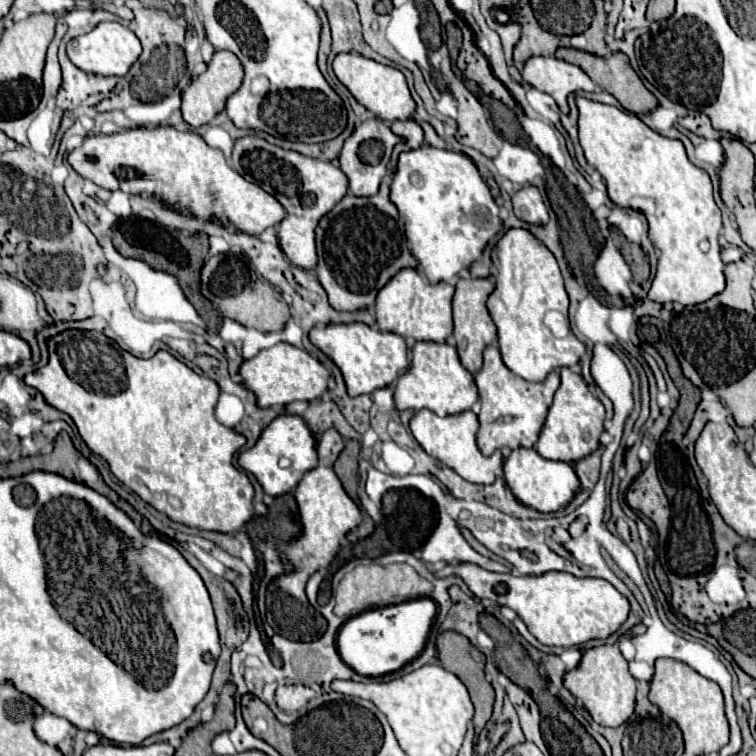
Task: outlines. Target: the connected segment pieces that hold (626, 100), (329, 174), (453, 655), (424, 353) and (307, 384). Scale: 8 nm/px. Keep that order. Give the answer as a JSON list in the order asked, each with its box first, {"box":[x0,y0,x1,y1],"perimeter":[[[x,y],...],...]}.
[{"box":[556,47,658,115],"perimeter":[[[560,47],[556,51],[556,57],[562,59],[562,61],[568,61],[568,63],[574,63],[578,65],[596,85],[600,85],[602,89],[606,89],[610,95],[614,95],[620,105],[636,115],[646,115],[650,113],[652,109],[658,107],[658,99],[644,87],[644,83],[640,81],[640,77],[636,75],[636,71],[630,67],[628,59],[624,53],[612,53],[610,57],[596,57],[592,53],[584,53],[584,51],[578,51],[578,49],[566,49],[566,47]]]},{"box":[232,135,348,271],"perimeter":[[[246,135],[246,137],[236,139],[234,151],[232,151],[232,165],[246,181],[260,185],[264,191],[268,191],[282,203],[282,207],[288,213],[286,219],[278,227],[282,251],[286,253],[292,265],[314,271],[318,265],[314,229],[318,221],[348,191],[348,177],[342,173],[342,169],[330,161],[312,159],[302,153],[270,145],[266,139],[256,137],[256,135]]]},{"box":[436,631,494,733],"perimeter":[[[444,631],[438,635],[436,639],[436,647],[438,647],[438,659],[442,663],[444,669],[448,669],[450,673],[454,673],[458,679],[462,679],[462,683],[466,685],[466,689],[470,691],[470,697],[472,697],[472,703],[476,707],[476,713],[474,713],[474,725],[476,725],[476,731],[480,733],[486,725],[486,721],[490,719],[492,715],[492,703],[494,703],[494,689],[492,685],[486,681],[484,677],[484,665],[486,665],[486,657],[460,633],[456,631]]]},{"box":[394,341,478,417],"perimeter":[[[420,341],[412,349],[410,369],[404,375],[400,375],[394,387],[394,401],[398,411],[430,409],[436,415],[446,417],[472,409],[478,401],[478,387],[474,383],[474,375],[464,369],[452,345]]]},{"box":[240,343,330,407],"perimeter":[[[276,343],[274,347],[264,349],[256,357],[244,361],[240,365],[240,375],[244,387],[256,395],[258,407],[288,405],[292,401],[314,401],[326,391],[330,379],[330,373],[318,359],[314,359],[304,349],[292,347],[288,343]]]}]

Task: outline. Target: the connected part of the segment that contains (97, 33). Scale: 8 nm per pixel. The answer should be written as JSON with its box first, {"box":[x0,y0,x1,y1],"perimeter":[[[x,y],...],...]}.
{"box":[66,23,142,75],"perimeter":[[[100,23],[90,33],[70,39],[66,45],[66,51],[68,51],[70,61],[86,73],[126,75],[128,69],[132,67],[132,63],[140,57],[142,45],[140,45],[138,37],[134,35],[134,31],[130,31],[128,27],[124,27],[120,23]]]}

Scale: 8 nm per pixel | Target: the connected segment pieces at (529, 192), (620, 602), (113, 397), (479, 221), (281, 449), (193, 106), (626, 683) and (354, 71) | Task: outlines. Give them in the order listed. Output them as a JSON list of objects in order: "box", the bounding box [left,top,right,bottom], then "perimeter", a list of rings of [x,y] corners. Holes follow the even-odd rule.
[{"box":[512,185,548,225],"perimeter":[[[530,185],[530,187],[516,191],[512,195],[512,205],[514,205],[514,213],[520,221],[530,223],[530,225],[548,223],[548,211],[546,211],[546,205],[542,201],[538,187]]]},{"box":[436,563,630,647],"perimeter":[[[474,563],[446,565],[436,577],[458,575],[470,587],[474,597],[490,599],[498,605],[506,605],[518,613],[518,617],[528,625],[530,633],[544,645],[572,647],[582,645],[590,639],[606,639],[628,619],[630,603],[614,589],[614,585],[604,579],[578,579],[570,573],[550,571],[544,575],[512,575],[512,573],[492,573]]]},{"box":[24,331,254,533],"perimeter":[[[64,331],[50,339],[48,349],[50,353],[56,351],[56,355],[54,353],[50,355],[46,367],[28,373],[24,377],[26,385],[36,387],[52,407],[68,413],[74,419],[84,443],[96,455],[108,461],[112,473],[126,487],[130,487],[146,503],[150,503],[154,509],[158,509],[172,521],[188,527],[216,531],[216,533],[238,533],[252,521],[254,487],[246,477],[246,473],[236,469],[232,463],[236,451],[246,443],[246,437],[216,421],[214,405],[218,401],[220,389],[212,379],[196,375],[190,367],[186,367],[176,357],[172,357],[168,351],[158,351],[152,359],[138,359],[130,353],[122,355],[124,349],[120,349],[114,341],[110,341],[108,337],[96,331],[90,333]],[[96,345],[98,345],[98,377],[74,377],[72,381],[64,371],[62,363],[66,363],[70,355],[74,361],[88,363],[86,357],[88,353],[96,355]]]},{"box":[390,145,502,283],"perimeter":[[[422,145],[420,149],[400,153],[398,171],[392,179],[390,189],[392,189],[390,199],[398,207],[406,225],[406,237],[410,249],[414,257],[420,261],[422,271],[430,283],[440,283],[440,281],[454,283],[458,273],[468,269],[474,261],[478,261],[488,241],[502,229],[498,205],[494,203],[486,181],[482,179],[482,175],[468,157],[458,155],[454,151]]]},{"box":[238,415,318,497],"perimeter":[[[280,415],[262,431],[258,443],[238,457],[238,463],[244,471],[252,473],[258,479],[266,495],[278,497],[292,491],[300,483],[302,475],[318,465],[316,437],[306,427],[302,417]]]},{"box":[182,51,242,127],"perimeter":[[[216,51],[214,59],[208,63],[208,69],[198,75],[192,85],[182,93],[182,117],[192,127],[200,127],[210,123],[226,105],[226,99],[240,87],[242,83],[242,65],[232,51]]]},{"box":[564,643,636,727],"perimeter":[[[618,643],[584,651],[580,665],[566,675],[564,685],[572,691],[576,699],[582,701],[592,719],[604,727],[620,727],[634,713],[636,679],[630,675],[628,661],[622,657]]]},{"box":[332,53,416,121],"perimeter":[[[342,53],[342,55],[336,55],[334,63],[332,63],[332,69],[336,73],[336,77],[348,87],[348,91],[356,97],[358,103],[362,103],[368,111],[374,113],[374,117],[382,119],[382,121],[408,121],[416,109],[416,103],[410,95],[410,89],[406,85],[406,79],[404,75],[394,69],[394,67],[388,67],[388,65],[382,65],[382,63],[376,63],[372,59],[366,59],[358,53]]]}]

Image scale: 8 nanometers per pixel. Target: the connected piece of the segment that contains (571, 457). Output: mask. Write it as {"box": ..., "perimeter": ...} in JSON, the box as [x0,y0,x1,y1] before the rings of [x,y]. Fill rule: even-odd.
{"box":[536,367,606,463],"perimeter":[[[564,367],[560,371],[560,377],[562,377],[562,383],[554,395],[554,403],[544,421],[540,439],[536,443],[536,451],[546,459],[576,463],[582,457],[590,455],[594,449],[598,449],[598,445],[600,445],[598,439],[604,431],[606,411],[604,411],[604,405],[588,391],[588,385],[584,383],[584,379],[578,373],[572,373],[570,369]],[[584,431],[590,431],[590,435],[592,435],[590,441],[582,439]]]}

